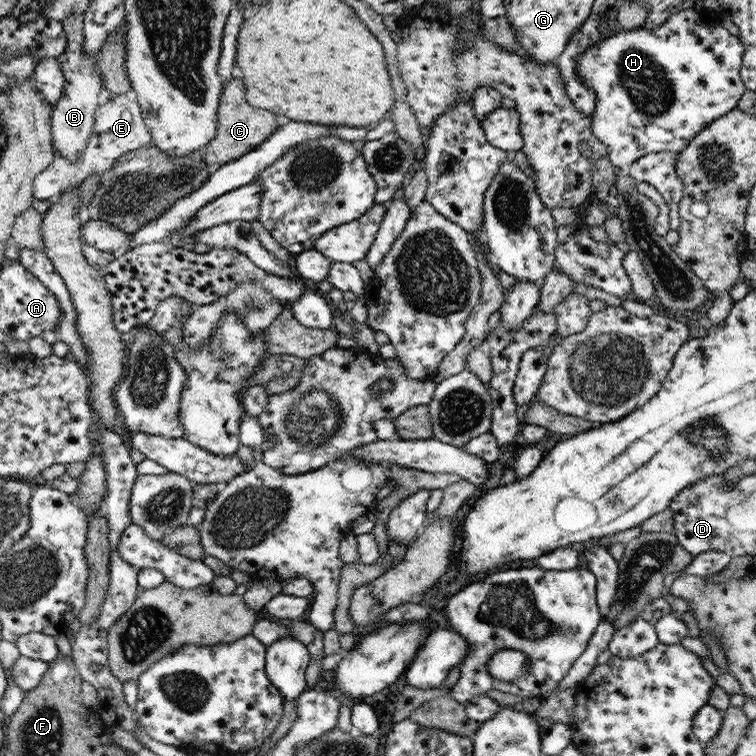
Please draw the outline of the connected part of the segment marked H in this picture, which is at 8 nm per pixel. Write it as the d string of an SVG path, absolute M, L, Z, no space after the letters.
M722 3L713 12L709 12L700 5L673 13L663 23L655 26L653 29L646 27L638 27L634 30L614 31L611 35L596 41L591 47L588 47L583 53L579 54L575 67L579 79L583 80L583 84L596 93L596 106L594 114L594 124L592 125L592 135L608 147L608 156L611 164L616 168L627 169L628 166L636 160L640 160L642 156L656 152L672 152L676 159L679 158L680 152L688 146L688 144L702 131L708 124L716 121L718 118L724 117L728 112L738 106L740 98L746 92L745 84L740 76L742 57L745 46L740 39L732 35L721 23L724 19L730 19L728 10L722 8Z

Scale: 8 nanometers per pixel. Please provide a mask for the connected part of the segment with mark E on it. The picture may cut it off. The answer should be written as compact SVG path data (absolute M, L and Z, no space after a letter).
M126 94L108 97L104 106L99 106L95 117L95 129L88 139L85 152L72 163L68 159L56 156L55 161L42 170L35 178L34 197L54 202L60 193L65 193L90 178L90 176L102 176L116 164L116 160L131 150L140 149L152 143L151 132L143 120L143 110L138 102L132 102Z

